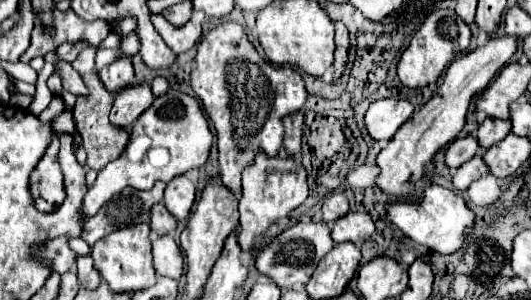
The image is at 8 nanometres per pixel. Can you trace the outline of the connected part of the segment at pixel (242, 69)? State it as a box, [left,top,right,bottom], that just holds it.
[192,23,308,193]

